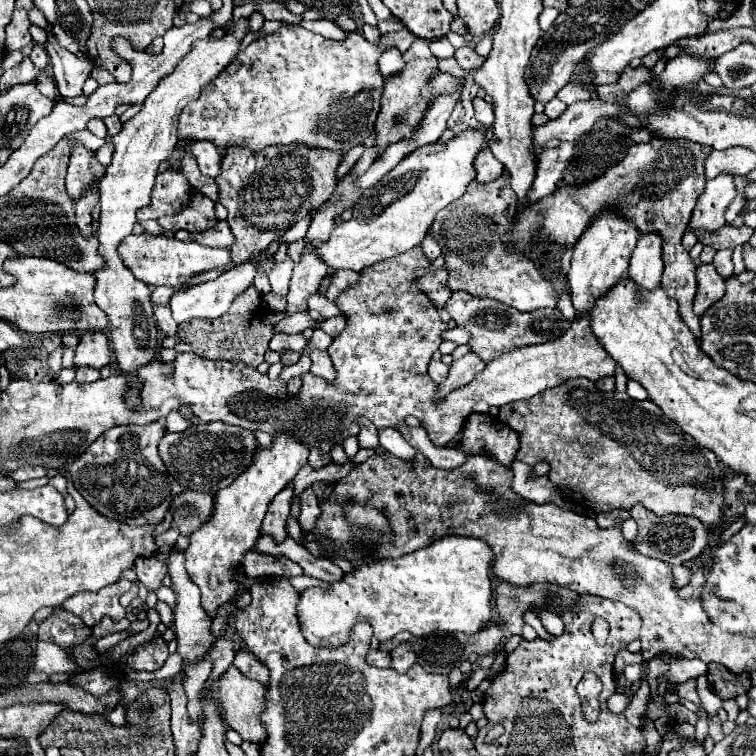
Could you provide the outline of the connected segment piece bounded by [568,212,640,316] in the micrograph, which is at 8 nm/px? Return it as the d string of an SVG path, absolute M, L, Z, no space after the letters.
M604 212L602 216L598 216L598 220L592 222L592 226L584 232L584 236L580 236L580 240L574 246L572 268L568 272L572 304L578 316L588 314L594 308L596 300L608 294L608 290L624 278L628 270L630 254L638 238L640 238L640 232L632 224L626 224L626 220L622 220L622 216L614 212Z

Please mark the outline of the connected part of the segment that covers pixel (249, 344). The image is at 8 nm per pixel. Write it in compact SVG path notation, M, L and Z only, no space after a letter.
M250 288L250 292L244 292L234 300L230 306L230 312L226 316L220 316L216 320L204 320L196 318L190 322L182 322L178 326L178 336L182 342L190 344L198 356L210 358L210 360L230 360L230 362L244 362L246 366L258 368L264 362L264 352L268 350L268 342L272 338L272 324L264 318L262 306L260 306L260 292L256 288Z

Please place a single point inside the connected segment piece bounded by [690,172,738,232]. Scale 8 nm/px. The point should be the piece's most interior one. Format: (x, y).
(709, 213)

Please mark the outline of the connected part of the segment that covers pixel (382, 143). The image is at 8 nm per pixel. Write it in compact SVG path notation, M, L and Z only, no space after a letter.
M414 58L410 62L406 62L406 66L402 68L402 72L386 76L384 78L384 92L380 98L380 114L376 120L376 148L378 148L378 156L382 156L382 152L390 146L396 144L400 140L408 140L412 136L412 132L418 130L422 118L426 116L428 108L432 106L430 100L422 98L420 92L422 88L428 84L430 76L438 72L438 58Z

